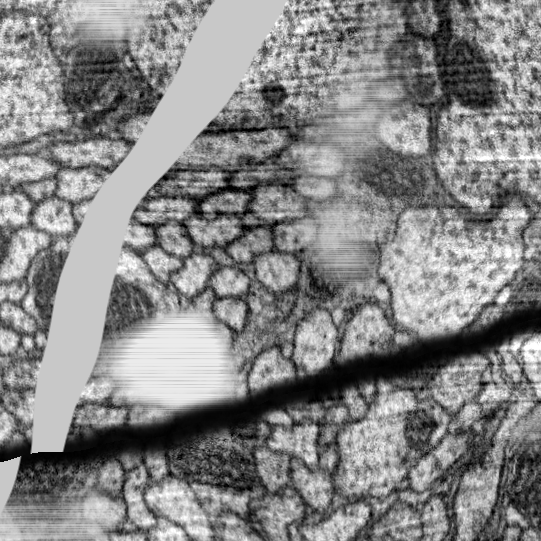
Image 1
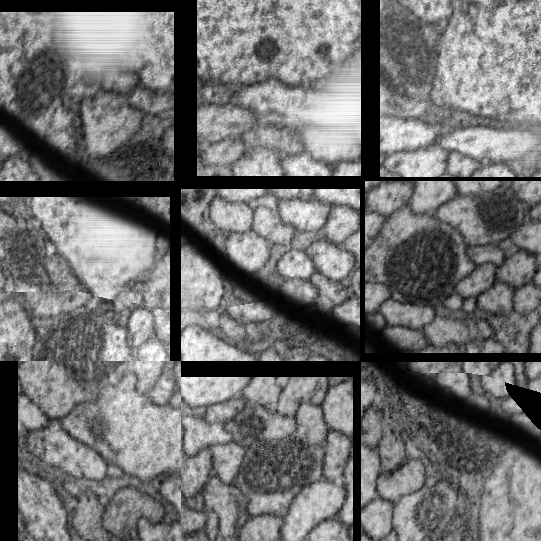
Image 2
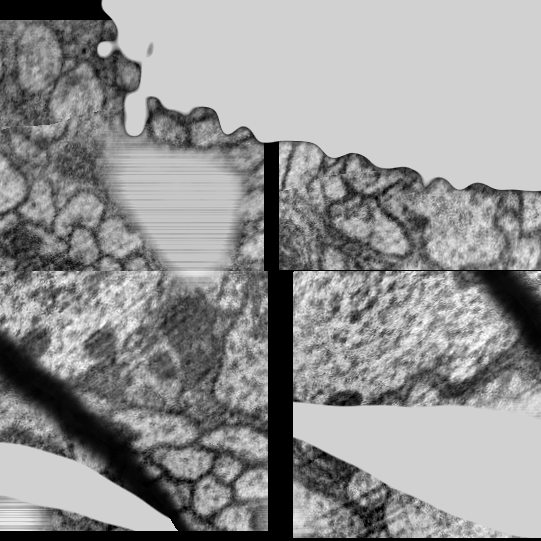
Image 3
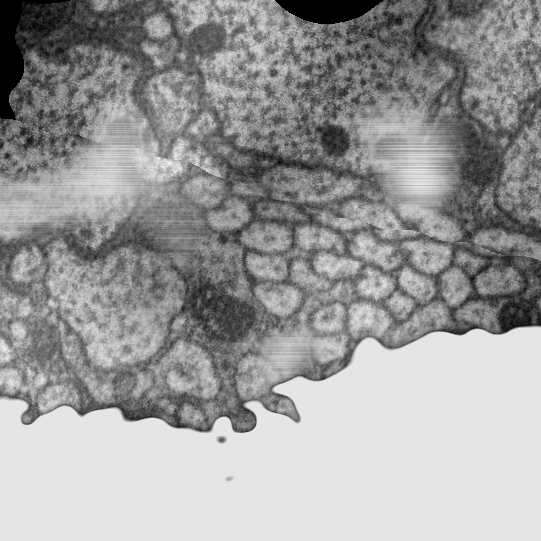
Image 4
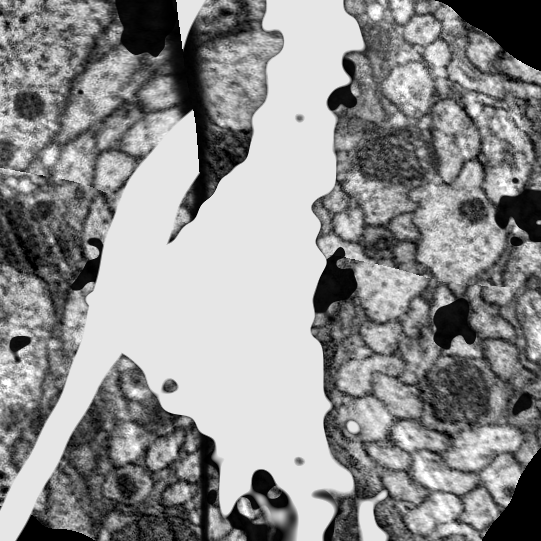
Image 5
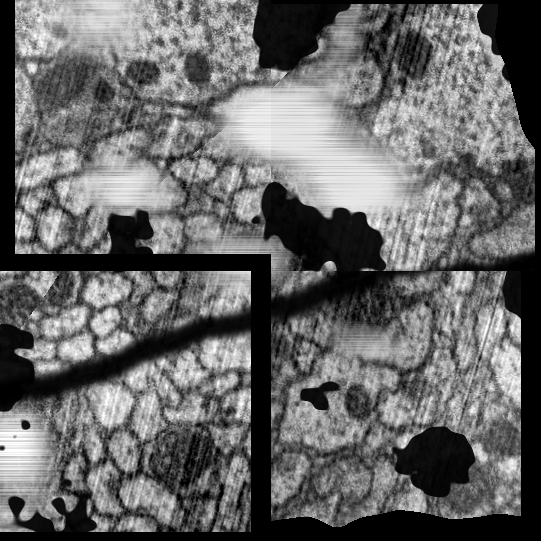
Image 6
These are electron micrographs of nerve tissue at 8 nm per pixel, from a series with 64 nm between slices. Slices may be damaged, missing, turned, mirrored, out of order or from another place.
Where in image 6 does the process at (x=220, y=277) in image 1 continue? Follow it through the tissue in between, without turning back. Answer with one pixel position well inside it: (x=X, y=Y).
(x=198, y=228)

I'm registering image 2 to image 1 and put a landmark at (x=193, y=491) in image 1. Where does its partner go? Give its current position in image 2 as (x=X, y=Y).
(x=302, y=490)

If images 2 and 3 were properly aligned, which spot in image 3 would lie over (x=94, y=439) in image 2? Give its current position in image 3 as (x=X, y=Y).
(x=407, y=216)

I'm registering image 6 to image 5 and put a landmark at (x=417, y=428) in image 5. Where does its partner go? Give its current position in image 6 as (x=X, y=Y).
(x=126, y=442)

